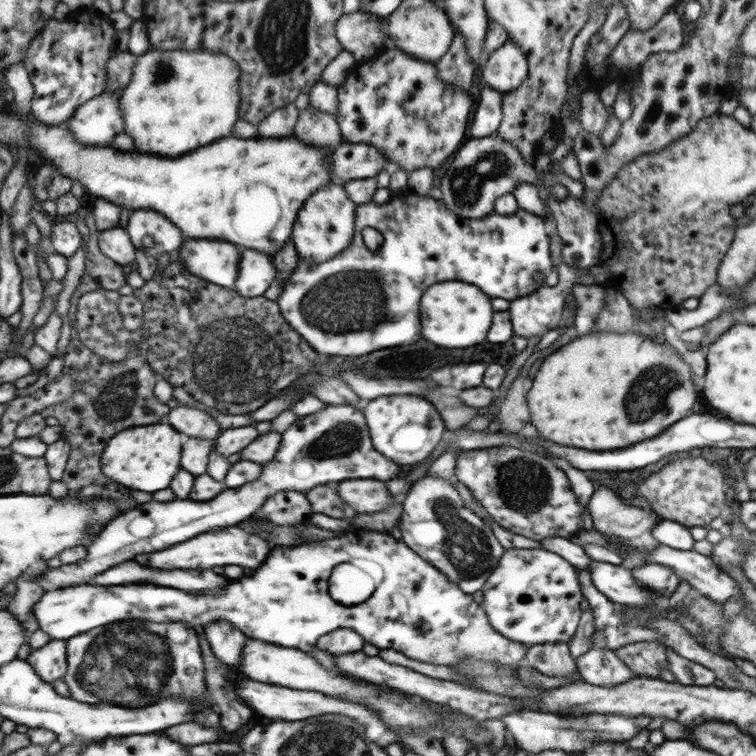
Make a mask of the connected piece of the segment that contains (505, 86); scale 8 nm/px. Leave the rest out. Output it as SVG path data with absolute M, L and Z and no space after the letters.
M510 40L486 58L482 67L482 80L501 93L517 89L530 72L523 50Z

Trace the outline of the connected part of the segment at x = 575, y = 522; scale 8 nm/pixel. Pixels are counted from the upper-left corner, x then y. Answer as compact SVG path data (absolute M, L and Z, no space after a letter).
M501 445L500 447L488 447L476 450L460 450L456 463L456 478L464 484L474 499L478 501L490 517L502 528L524 536L533 541L551 539L552 537L572 536L582 526L582 506L576 502L576 496L570 488L570 482L566 474L550 464L548 458L522 450L522 446L514 447Z

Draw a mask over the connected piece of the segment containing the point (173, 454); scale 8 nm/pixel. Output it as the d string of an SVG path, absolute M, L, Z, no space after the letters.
M151 424L122 431L107 445L103 454L103 469L108 478L130 486L132 490L158 493L172 486L176 474L182 470L182 432L172 424Z

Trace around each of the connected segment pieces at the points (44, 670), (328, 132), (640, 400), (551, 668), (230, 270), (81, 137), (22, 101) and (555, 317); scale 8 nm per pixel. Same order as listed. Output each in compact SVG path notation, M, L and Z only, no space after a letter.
M50 639L50 642L31 654L25 654L27 661L33 664L38 674L49 683L56 682L68 674L68 641Z
M312 105L299 111L295 136L302 142L308 142L308 145L318 147L336 148L345 143L335 115L322 112Z
M592 330L570 341L546 357L528 392L538 434L586 450L616 450L654 438L694 402L691 366L665 341L630 331Z
M564 643L532 644L522 660L524 666L532 666L546 676L570 676L577 670L569 646Z
M187 239L180 259L194 275L226 289L236 288L242 274L242 247L220 239Z
M125 89L103 93L83 104L66 124L80 144L108 147L124 133L124 109L121 102Z
M24 63L14 64L7 72L7 84L14 92L17 111L22 116L33 114L36 87Z
M564 261L558 264L558 274L560 280L556 286L548 287L543 285L536 289L531 295L526 295L518 299L511 300L509 303L509 315L513 324L513 332L524 338L542 337L543 334L558 327L566 297L573 294L574 285L578 285L578 273L576 269L568 266Z

